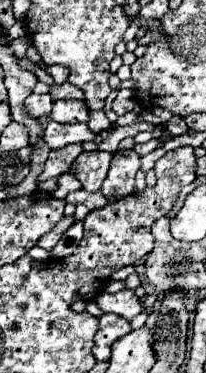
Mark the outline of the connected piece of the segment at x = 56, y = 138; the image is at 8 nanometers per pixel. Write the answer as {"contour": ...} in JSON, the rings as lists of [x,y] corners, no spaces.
{"contour":[[[49,120],[43,130],[43,140],[49,148],[63,148],[73,142],[93,140],[93,132],[87,128],[87,124],[59,124]]]}

